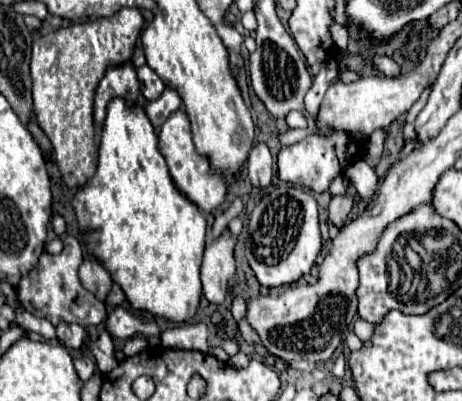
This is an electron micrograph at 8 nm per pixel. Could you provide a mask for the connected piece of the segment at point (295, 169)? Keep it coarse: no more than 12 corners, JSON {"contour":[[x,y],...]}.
{"contour":[[349,134],[307,136],[279,152],[279,178],[325,192],[361,148]]}

